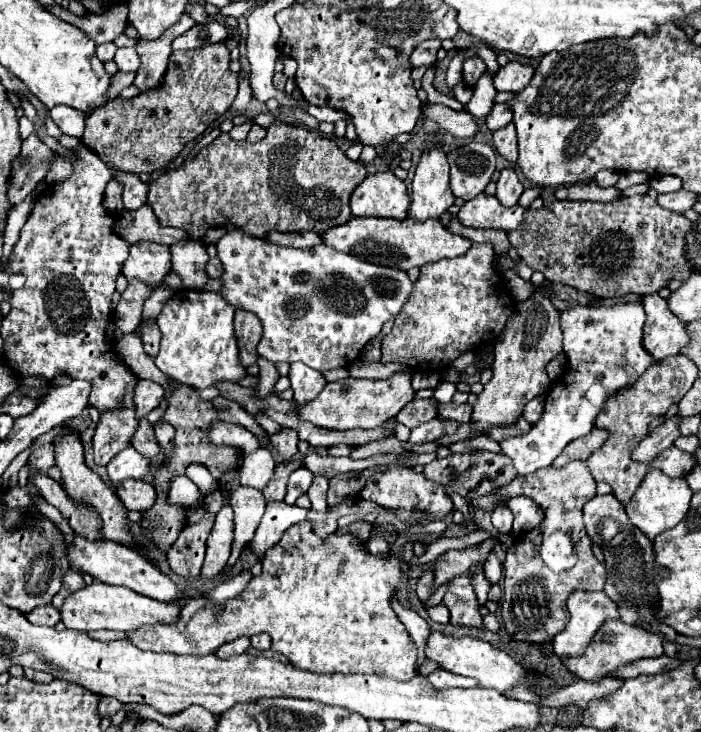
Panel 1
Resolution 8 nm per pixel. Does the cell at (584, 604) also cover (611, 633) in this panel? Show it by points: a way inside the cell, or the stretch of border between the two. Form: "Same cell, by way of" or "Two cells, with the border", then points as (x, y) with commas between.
Two cells, with the border (563, 659), (580, 659), (587, 653), (588, 644), (591, 644), (591, 641), (595, 639), (596, 632), (599, 632), (599, 629), (608, 620), (620, 619)

